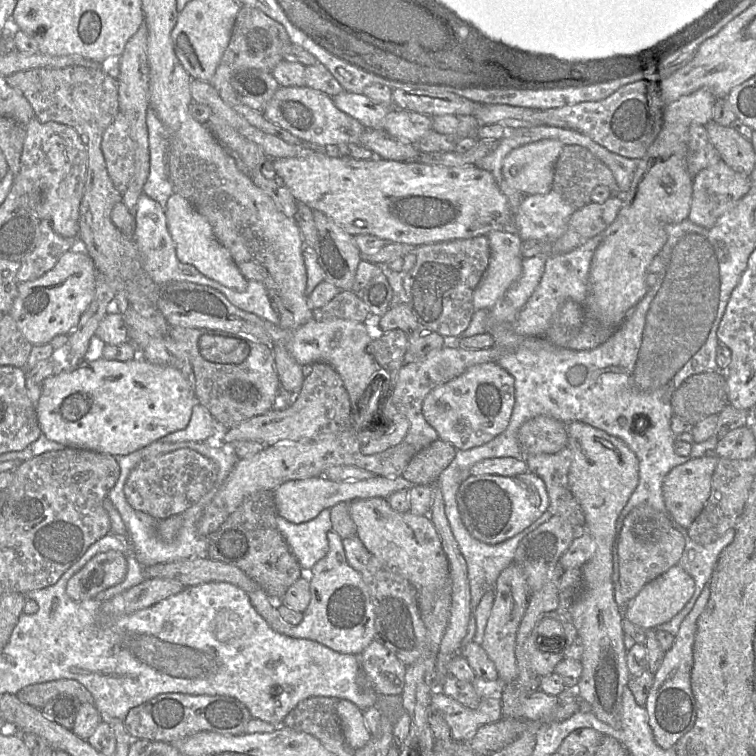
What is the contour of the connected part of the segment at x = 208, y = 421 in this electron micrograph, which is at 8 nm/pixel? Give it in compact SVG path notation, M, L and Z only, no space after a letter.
M197 403L192 410L189 424L185 429L172 432L162 438L159 442L180 441L212 441L216 434L216 421L210 412L201 404Z

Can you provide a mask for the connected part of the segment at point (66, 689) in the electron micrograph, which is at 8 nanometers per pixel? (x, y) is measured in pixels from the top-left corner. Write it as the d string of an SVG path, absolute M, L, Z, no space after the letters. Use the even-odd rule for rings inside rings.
M73 679L29 685L18 691L16 696L21 702L42 709L50 700L62 694L75 696L82 704L94 704L92 694L81 683Z

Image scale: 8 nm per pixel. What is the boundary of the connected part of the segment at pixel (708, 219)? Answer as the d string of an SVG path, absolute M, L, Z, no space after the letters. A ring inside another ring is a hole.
M723 160L701 170L693 177L693 193L688 219L703 228L712 228L719 217L733 208L751 189L750 177L733 170Z

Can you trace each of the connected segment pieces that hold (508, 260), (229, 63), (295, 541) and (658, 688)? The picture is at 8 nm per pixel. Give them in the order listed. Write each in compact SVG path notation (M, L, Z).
M492 231L488 235L490 260L473 293L474 310L490 310L522 273L521 244L515 232Z
M245 5L241 6L235 19L229 44L221 57L210 84L218 92L221 99L240 115L242 115L250 125L264 133L277 137L287 144L296 145L302 143L302 141L290 134L288 131L269 122L262 115L262 112L255 111L242 104L238 100L231 84L232 77L237 72L242 70L258 69L271 73L273 68L283 60L284 48L290 43L291 41L284 27L280 23L271 19L257 8L252 8Z
M324 509L314 519L302 524L293 524L280 516L276 522L303 572L308 572L327 554L327 533L332 529L330 509Z
M706 585L691 611L681 622L671 648L665 652L663 661L654 674L654 681L644 706L648 713L649 725L654 739L663 749L673 748L676 742L693 727L696 720L696 701L691 688L693 645L697 621L708 602L709 596L710 587Z

